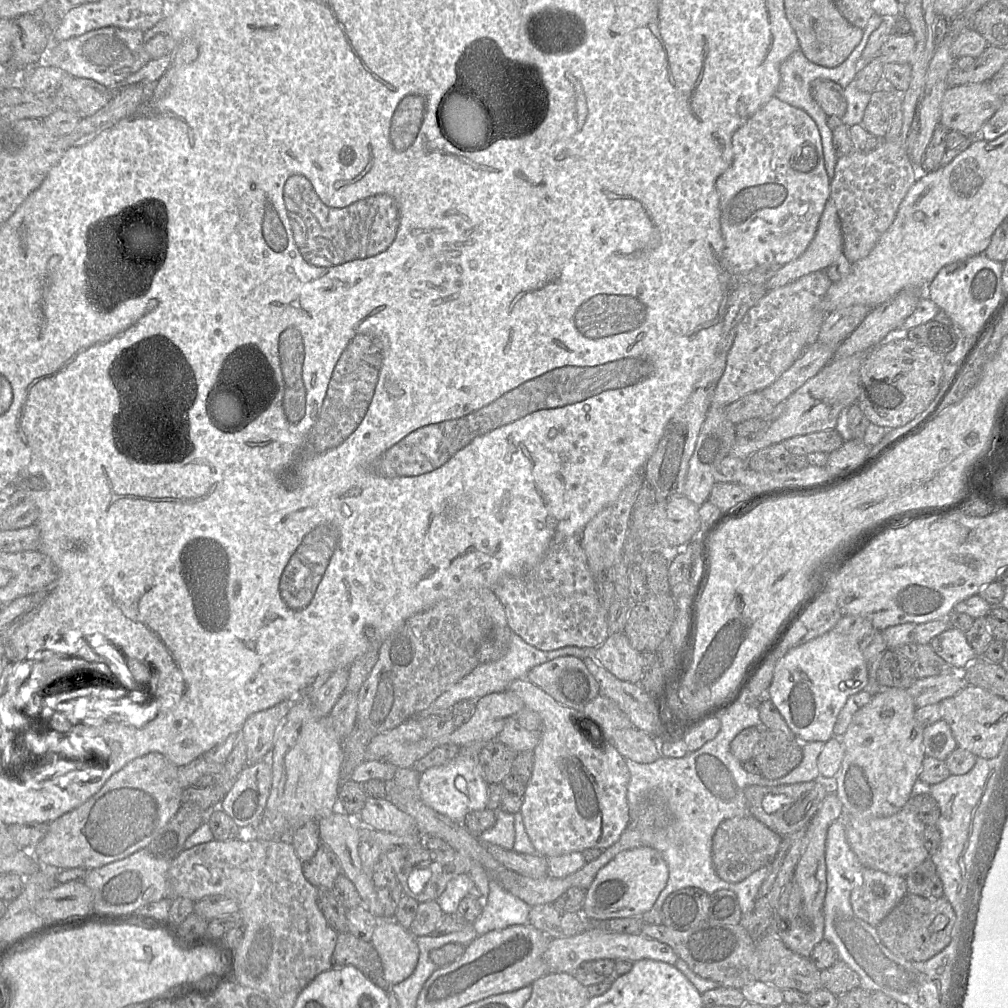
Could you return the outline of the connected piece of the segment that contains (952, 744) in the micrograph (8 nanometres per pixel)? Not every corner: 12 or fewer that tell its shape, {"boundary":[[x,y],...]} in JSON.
{"boundary":[[943,719],[924,728],[925,756],[945,760],[957,743]]}

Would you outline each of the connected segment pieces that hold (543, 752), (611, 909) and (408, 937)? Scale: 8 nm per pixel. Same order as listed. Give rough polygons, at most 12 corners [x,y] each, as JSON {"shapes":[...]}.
{"shapes":[[[526,678],[542,720],[520,809],[536,853],[605,850],[630,821],[625,758]],[[653,847],[623,851],[586,890],[587,920],[642,916],[668,877]],[[378,919],[371,943],[389,985],[419,959],[415,937],[395,919]]]}

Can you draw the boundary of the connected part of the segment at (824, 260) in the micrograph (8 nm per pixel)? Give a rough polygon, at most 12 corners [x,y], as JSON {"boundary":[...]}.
{"boundary":[[829,198],[811,243],[765,286],[825,271],[843,254],[841,223]]}

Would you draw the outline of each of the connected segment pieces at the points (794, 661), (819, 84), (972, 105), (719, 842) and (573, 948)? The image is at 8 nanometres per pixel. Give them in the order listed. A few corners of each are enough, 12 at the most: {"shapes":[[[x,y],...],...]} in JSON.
{"shapes":[[[834,630],[788,651],[769,698],[800,742],[827,742],[868,687]],[[816,79],[811,93],[827,116],[842,119],[844,89]],[[988,82],[948,87],[940,124],[980,137],[1003,102]],[[752,815],[724,820],[717,875],[743,881],[773,862],[782,838]],[[587,929],[550,940],[550,974],[573,974],[586,961],[680,960],[642,934]]]}

